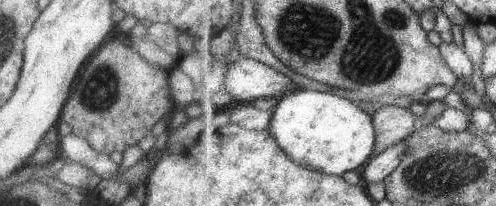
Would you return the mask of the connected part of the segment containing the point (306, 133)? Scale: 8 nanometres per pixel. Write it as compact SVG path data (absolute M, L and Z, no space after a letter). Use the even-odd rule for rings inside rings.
M298 88L281 97L273 108L270 134L296 164L329 175L342 175L364 168L373 158L378 144L373 115L364 112L356 102L331 93Z

